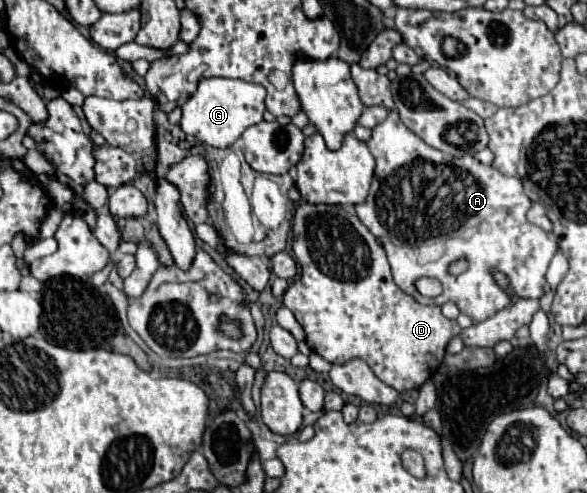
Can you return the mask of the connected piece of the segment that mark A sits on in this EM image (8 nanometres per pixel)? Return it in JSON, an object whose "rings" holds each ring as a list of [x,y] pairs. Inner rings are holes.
{"rings":[[[391,111],[389,117],[373,129],[373,135],[367,141],[367,145],[375,155],[375,181],[373,181],[373,187],[369,189],[367,199],[355,205],[355,211],[361,223],[383,243],[391,263],[393,279],[405,293],[413,295],[419,303],[425,303],[425,305],[443,305],[445,301],[453,301],[461,313],[481,323],[487,317],[511,305],[509,291],[501,289],[495,283],[497,271],[507,275],[509,289],[517,297],[539,299],[543,293],[551,289],[545,279],[545,273],[551,257],[557,253],[557,241],[553,233],[545,233],[525,219],[525,213],[531,207],[531,201],[523,193],[523,185],[517,177],[501,175],[497,169],[493,169],[491,165],[481,165],[471,155],[465,155],[459,159],[447,157],[445,153],[429,147],[411,129],[407,129],[399,119],[397,111]],[[457,240],[459,240],[459,247],[457,247],[459,253],[455,253],[457,249],[449,251],[449,245],[457,245]],[[459,257],[469,259],[469,269],[461,275],[449,275],[447,271],[449,263]],[[421,277],[439,279],[443,283],[443,293],[433,299],[423,297],[415,287],[415,281]]]}

